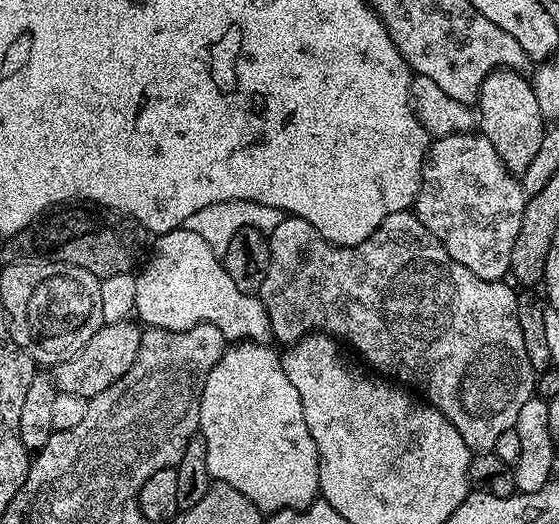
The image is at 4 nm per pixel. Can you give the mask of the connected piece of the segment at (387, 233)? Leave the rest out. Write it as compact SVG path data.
M411 210L393 212L389 216L385 216L376 230L364 242L356 246L334 246L332 242L325 241L319 235L317 228L313 228L313 224L309 224L309 220L285 216L281 220L281 224L277 224L277 228L273 228L269 232L269 245L271 255L267 265L267 275L265 284L261 284L258 296L268 310L269 324L275 342L294 344L312 332L329 334L343 344L348 342L368 362L366 365L372 371L418 392L431 403L433 408L440 410L445 416L445 420L449 420L449 424L453 424L453 428L457 428L457 432L461 432L461 440L465 440L465 444L472 452L494 451L498 437L504 432L514 430L517 416L521 413L525 400L529 400L535 394L535 379L537 377L536 370L529 364L529 356L525 352L525 340L521 336L520 326L517 325L519 294L514 285L506 286L508 283L503 280L490 282L481 280L481 276L473 276L473 272L469 272L469 268L465 268L465 264L457 264L457 260L453 260L453 256L449 256L449 252L445 252L443 245L433 237L429 228L425 228L425 224L421 224L421 220L416 218Z

